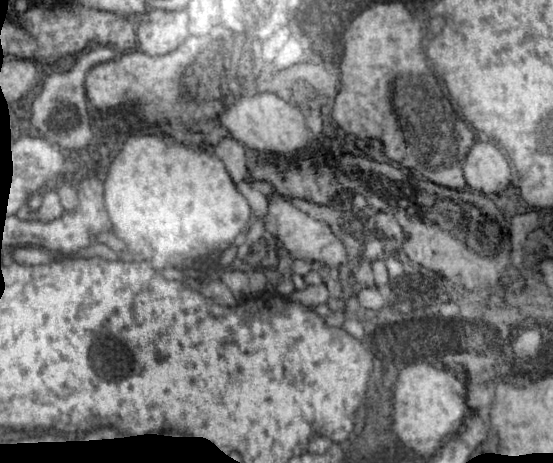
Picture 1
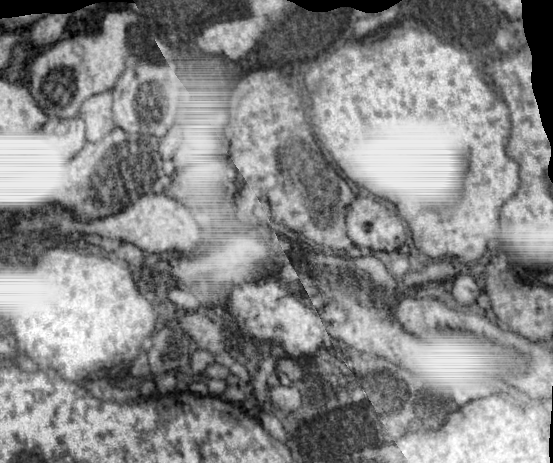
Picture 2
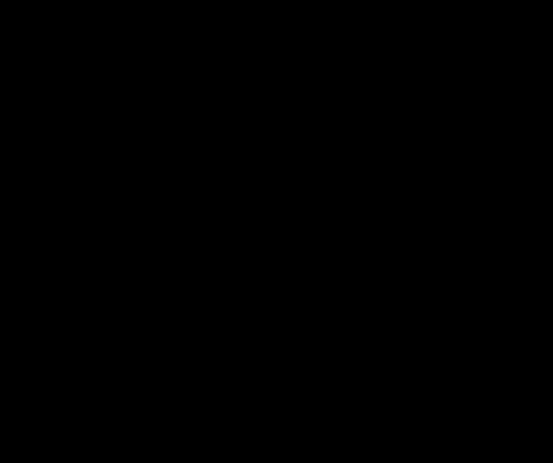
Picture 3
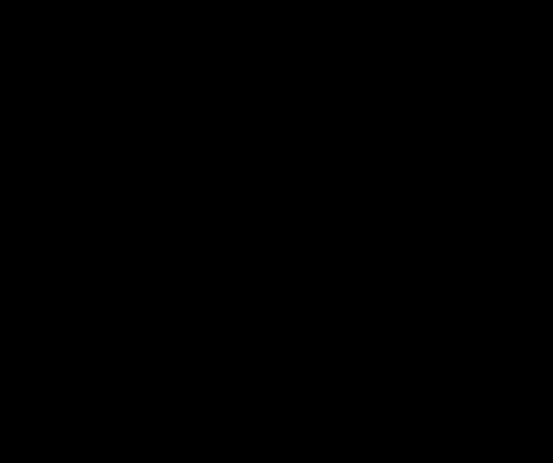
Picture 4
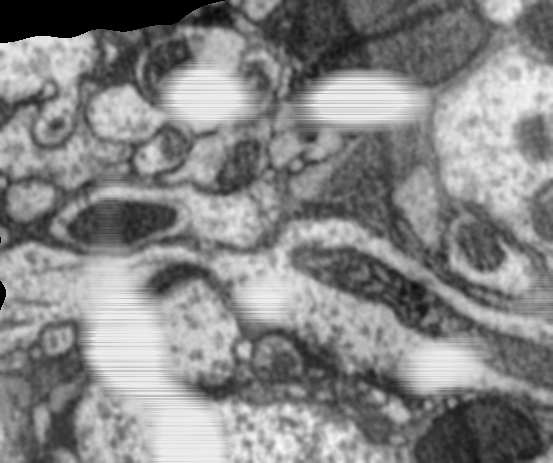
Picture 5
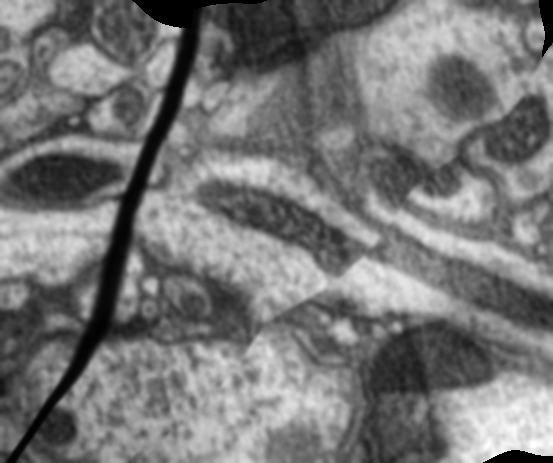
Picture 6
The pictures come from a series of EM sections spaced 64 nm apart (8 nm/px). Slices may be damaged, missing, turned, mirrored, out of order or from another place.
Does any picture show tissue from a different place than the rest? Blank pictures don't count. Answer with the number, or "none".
none

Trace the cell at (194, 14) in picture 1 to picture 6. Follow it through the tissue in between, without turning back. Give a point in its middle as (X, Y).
(164, 71)

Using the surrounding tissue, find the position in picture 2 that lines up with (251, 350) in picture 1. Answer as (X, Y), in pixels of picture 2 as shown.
(167, 453)

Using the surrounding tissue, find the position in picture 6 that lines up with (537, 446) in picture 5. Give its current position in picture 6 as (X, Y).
(484, 370)

